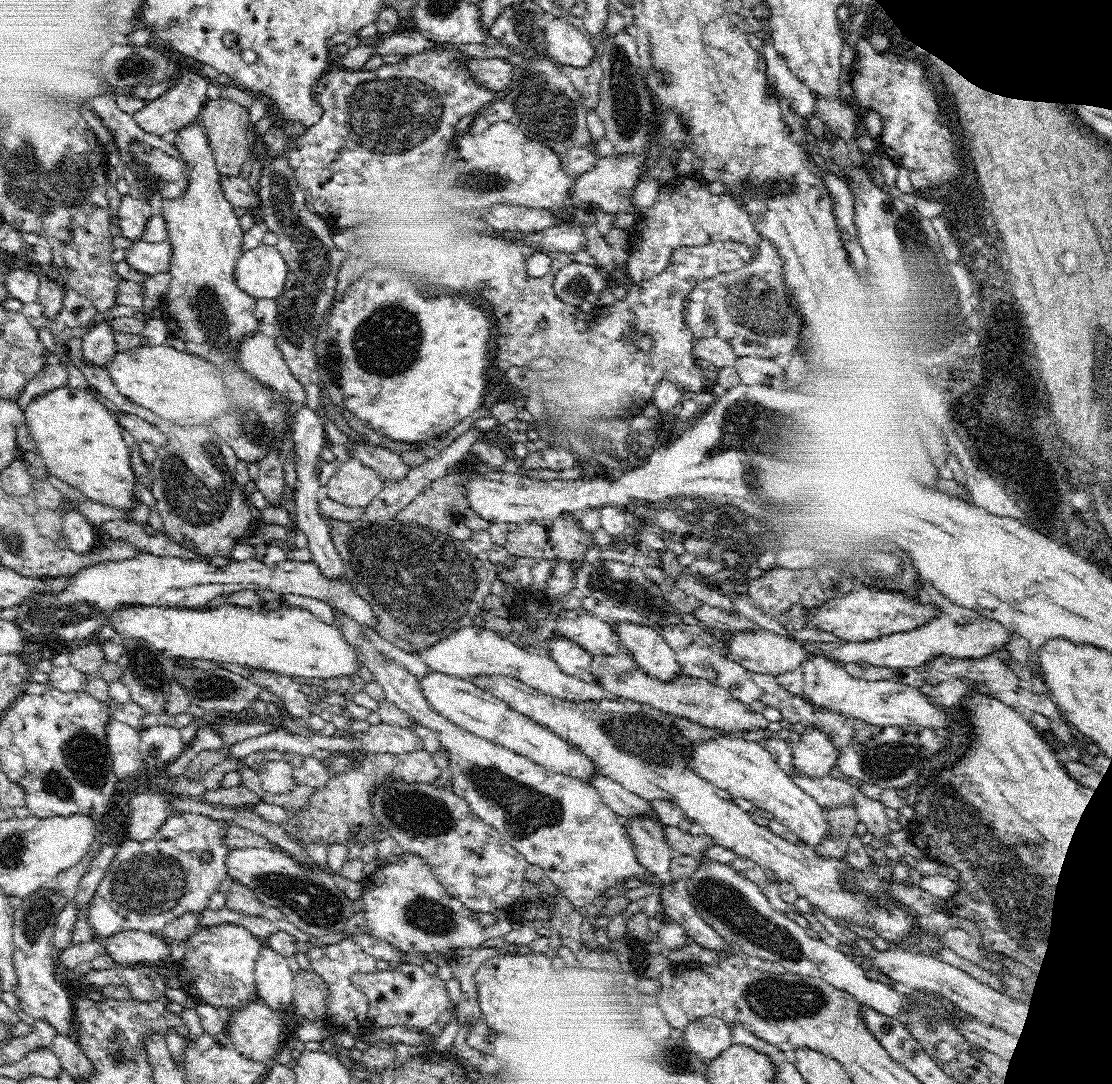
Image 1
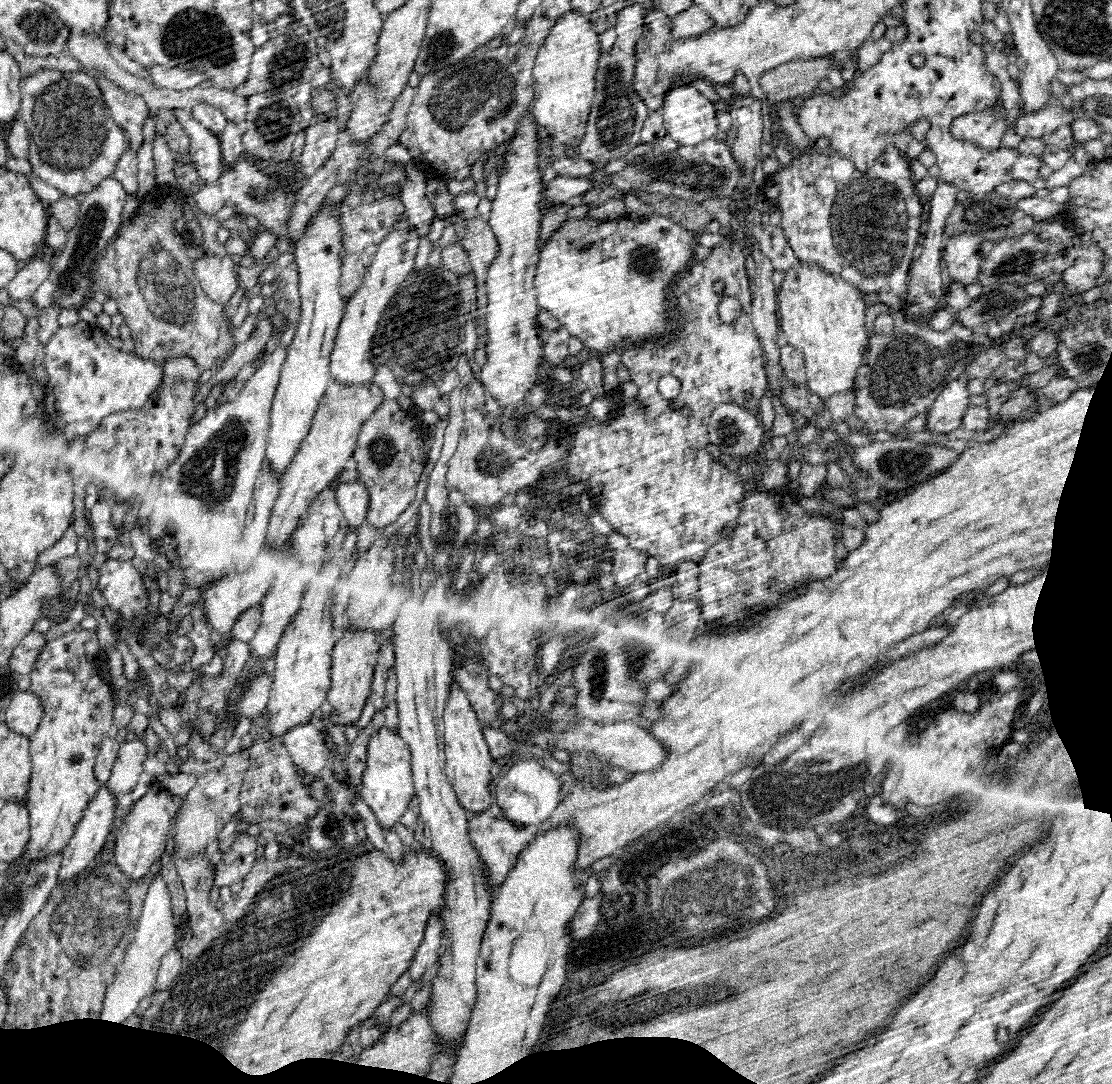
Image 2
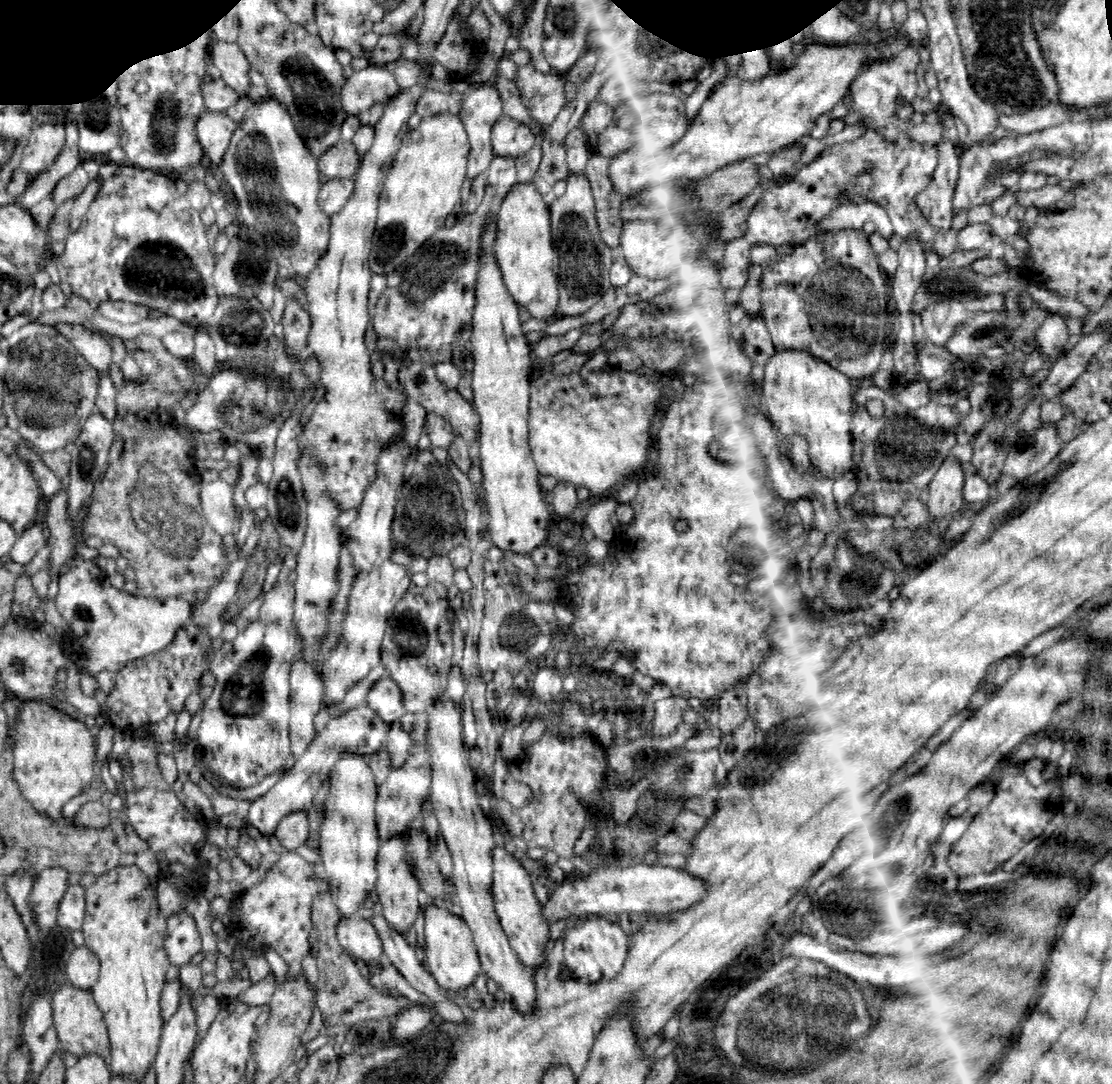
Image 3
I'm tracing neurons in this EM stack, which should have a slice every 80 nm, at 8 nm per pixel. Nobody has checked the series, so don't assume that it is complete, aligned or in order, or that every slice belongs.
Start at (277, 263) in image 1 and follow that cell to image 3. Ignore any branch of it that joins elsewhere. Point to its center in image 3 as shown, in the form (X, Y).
(651, 253)

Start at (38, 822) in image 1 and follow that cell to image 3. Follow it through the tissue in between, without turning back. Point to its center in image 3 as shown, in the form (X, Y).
(9, 231)

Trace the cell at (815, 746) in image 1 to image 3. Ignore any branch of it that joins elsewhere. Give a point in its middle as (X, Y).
(359, 937)

